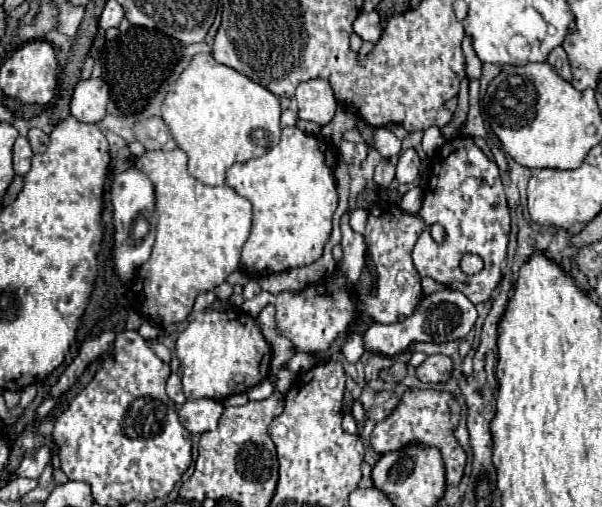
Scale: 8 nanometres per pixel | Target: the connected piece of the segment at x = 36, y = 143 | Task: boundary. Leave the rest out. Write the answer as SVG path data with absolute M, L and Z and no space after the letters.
M30 128L28 132L28 140L30 140L30 146L34 150L34 154L40 154L46 150L48 142L50 142L50 136L46 132L42 132L40 128Z

